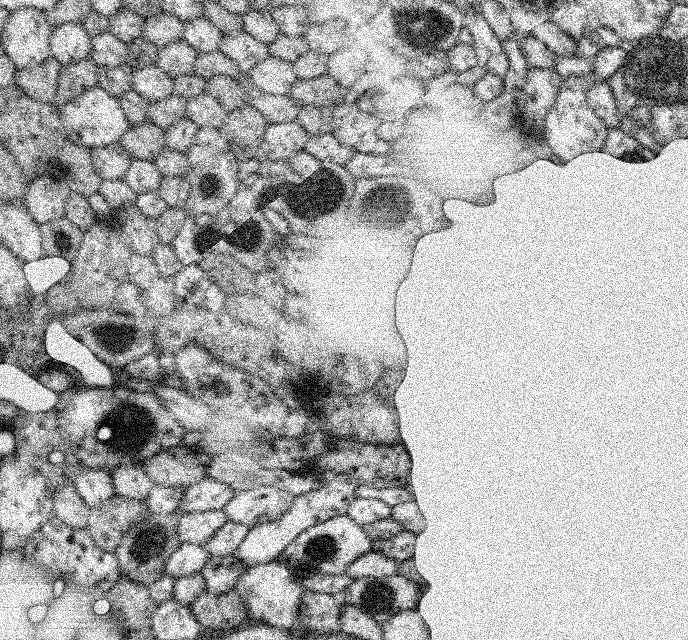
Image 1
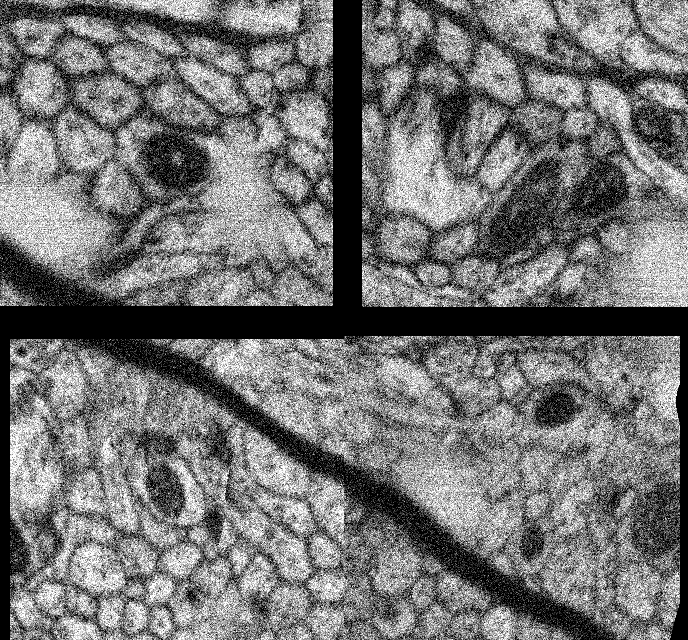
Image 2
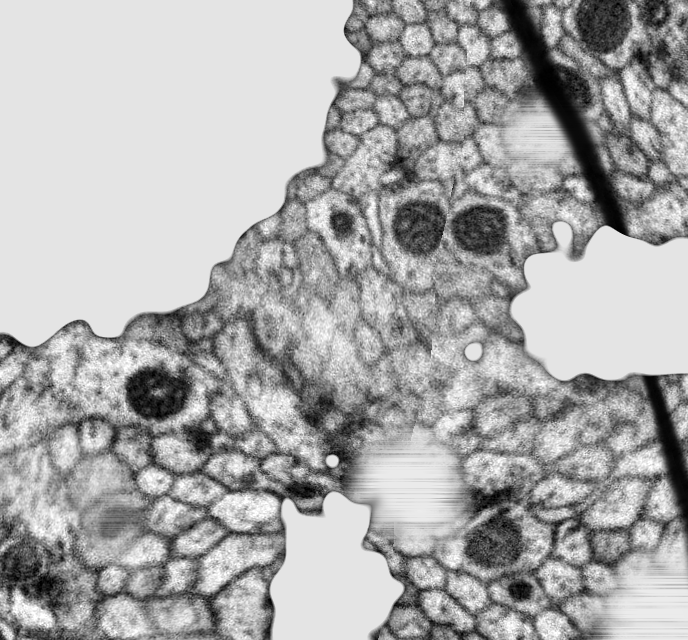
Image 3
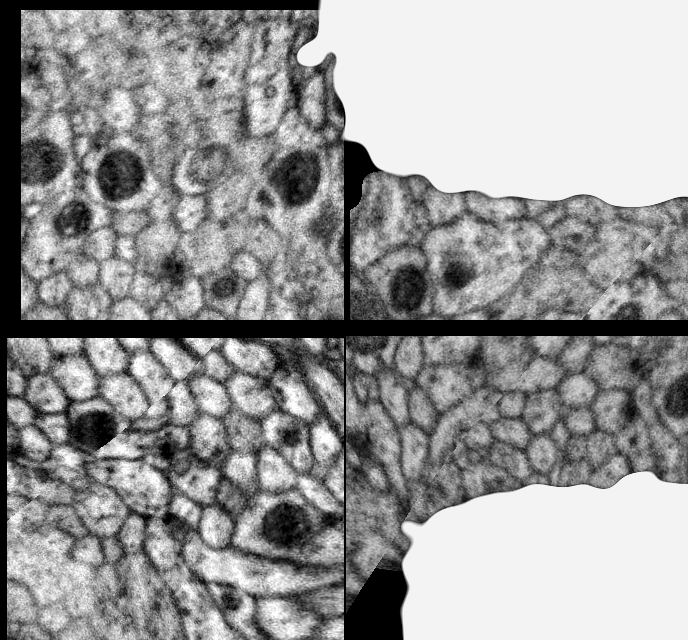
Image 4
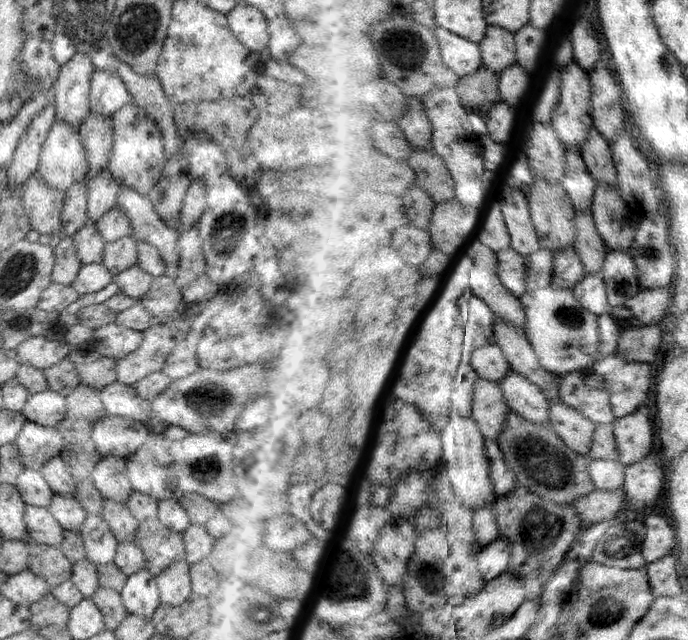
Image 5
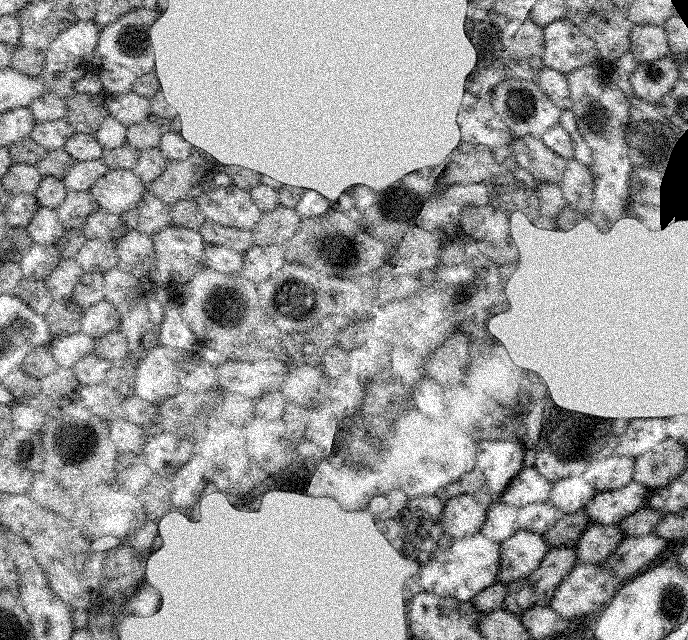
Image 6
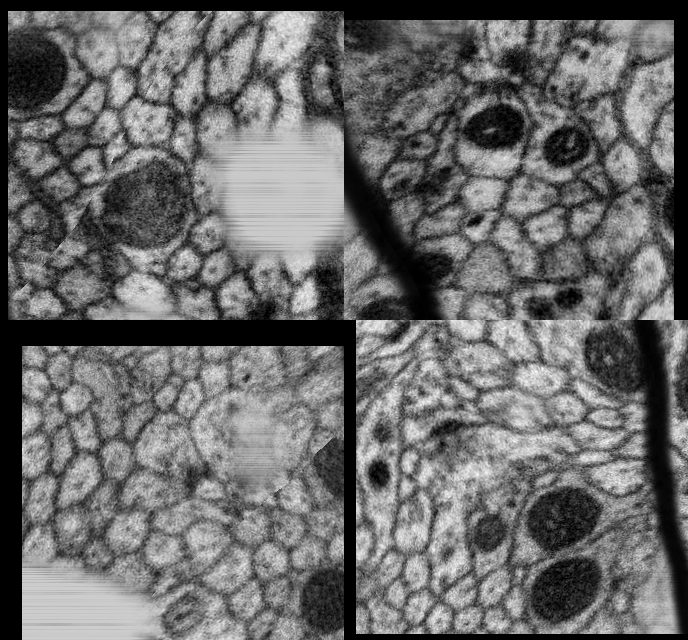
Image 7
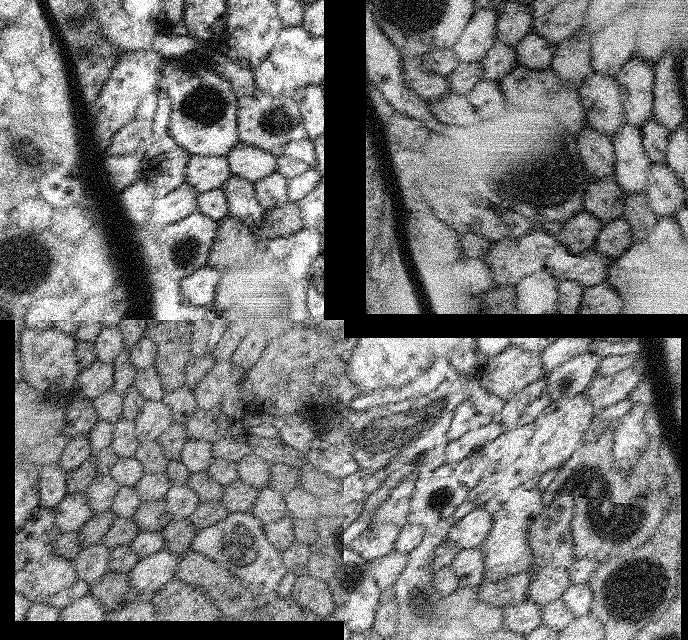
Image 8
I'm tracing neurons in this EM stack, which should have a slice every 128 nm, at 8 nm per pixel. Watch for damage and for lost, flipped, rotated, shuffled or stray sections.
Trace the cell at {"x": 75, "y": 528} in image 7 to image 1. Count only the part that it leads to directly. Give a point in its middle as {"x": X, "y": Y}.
{"x": 206, "y": 66}

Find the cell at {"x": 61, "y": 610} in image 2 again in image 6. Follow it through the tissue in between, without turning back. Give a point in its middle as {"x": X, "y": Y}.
{"x": 464, "y": 109}

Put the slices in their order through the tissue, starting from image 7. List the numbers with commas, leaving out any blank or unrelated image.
7, 8, 6, 3, 1, 4, 5, 2

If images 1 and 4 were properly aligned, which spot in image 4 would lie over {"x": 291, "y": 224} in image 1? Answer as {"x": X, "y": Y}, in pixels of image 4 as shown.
{"x": 81, "y": 148}

